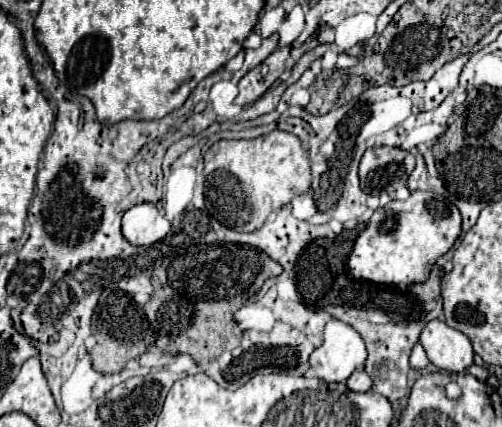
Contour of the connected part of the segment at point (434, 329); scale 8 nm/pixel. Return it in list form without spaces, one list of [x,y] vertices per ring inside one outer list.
[[[428,321],[420,333],[420,343],[428,353],[428,359],[448,373],[464,373],[474,363],[474,351],[470,339],[448,327],[444,321]]]

